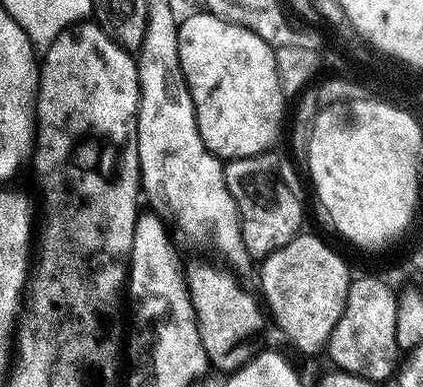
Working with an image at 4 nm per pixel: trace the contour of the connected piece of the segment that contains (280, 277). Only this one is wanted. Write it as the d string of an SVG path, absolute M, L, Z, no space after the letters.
M302 231L292 243L275 250L260 265L260 296L267 306L272 324L274 321L281 328L282 335L293 341L299 352L317 353L320 349L322 352L347 307L351 272L344 259L323 238Z

